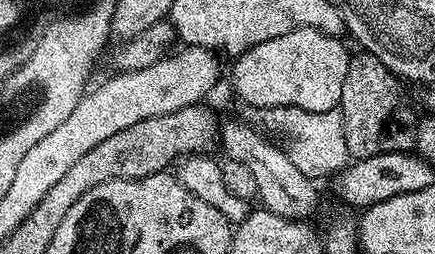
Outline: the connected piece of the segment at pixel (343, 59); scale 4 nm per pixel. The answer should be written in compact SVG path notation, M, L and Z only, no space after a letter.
M314 28L291 30L291 34L279 34L279 38L271 38L267 42L259 42L242 56L236 57L233 64L233 88L237 96L253 110L266 108L299 107L305 111L331 111L341 103L343 94L343 78L347 78L350 49L341 45L336 36L328 36Z

